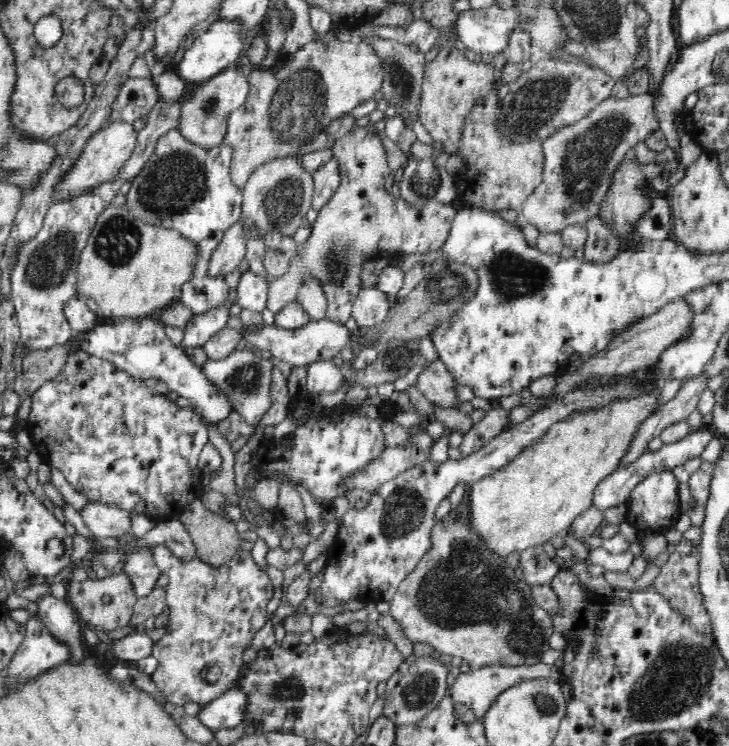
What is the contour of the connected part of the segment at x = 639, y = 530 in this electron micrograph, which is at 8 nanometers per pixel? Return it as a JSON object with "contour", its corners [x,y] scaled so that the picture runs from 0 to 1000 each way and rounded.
{"contour":[[[922,631],[892,635],[867,657],[859,677],[859,698],[875,718],[911,717],[933,697],[936,672],[930,665],[930,645]]]}

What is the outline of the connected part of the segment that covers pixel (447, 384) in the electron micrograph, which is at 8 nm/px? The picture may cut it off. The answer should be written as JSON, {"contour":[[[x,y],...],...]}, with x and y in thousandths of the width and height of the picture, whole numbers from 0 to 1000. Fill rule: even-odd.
{"contour":[[[606,483],[590,485],[586,496],[567,516],[579,525],[582,540],[588,540],[598,547],[631,550],[636,542],[628,524],[630,515]]]}

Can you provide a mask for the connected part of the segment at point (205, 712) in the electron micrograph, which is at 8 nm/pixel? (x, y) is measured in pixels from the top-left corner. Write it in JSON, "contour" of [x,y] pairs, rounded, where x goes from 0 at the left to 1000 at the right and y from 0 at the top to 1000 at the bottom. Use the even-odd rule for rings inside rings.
{"contour":[[[337,925],[310,926],[296,940],[283,944],[270,960],[285,976],[324,976],[340,960],[344,946],[344,934]]]}

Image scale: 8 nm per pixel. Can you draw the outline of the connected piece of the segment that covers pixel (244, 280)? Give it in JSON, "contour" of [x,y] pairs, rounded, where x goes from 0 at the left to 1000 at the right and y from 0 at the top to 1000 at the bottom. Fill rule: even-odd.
{"contour":[[[346,361],[329,362],[322,391],[322,406],[332,414],[359,417],[366,412],[369,381],[354,371]]]}

